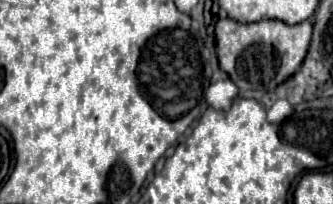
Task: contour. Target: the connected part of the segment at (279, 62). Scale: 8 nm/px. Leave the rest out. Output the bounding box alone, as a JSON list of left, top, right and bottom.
[216,18,312,90]

